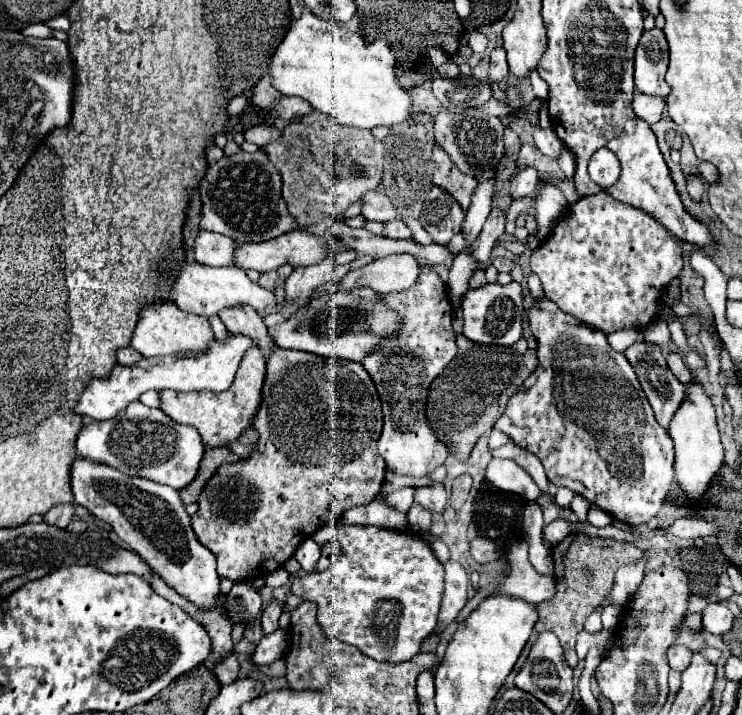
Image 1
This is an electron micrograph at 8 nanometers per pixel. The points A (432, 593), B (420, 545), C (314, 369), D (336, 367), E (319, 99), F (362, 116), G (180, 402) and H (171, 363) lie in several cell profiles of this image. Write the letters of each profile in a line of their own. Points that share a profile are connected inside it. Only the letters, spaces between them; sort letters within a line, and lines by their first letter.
A B
C D
E F
G
H

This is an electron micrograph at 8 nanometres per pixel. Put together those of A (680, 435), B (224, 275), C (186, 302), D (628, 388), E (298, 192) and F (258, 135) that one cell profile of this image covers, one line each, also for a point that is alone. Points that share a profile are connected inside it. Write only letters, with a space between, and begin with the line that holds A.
A
B C
D
E
F

